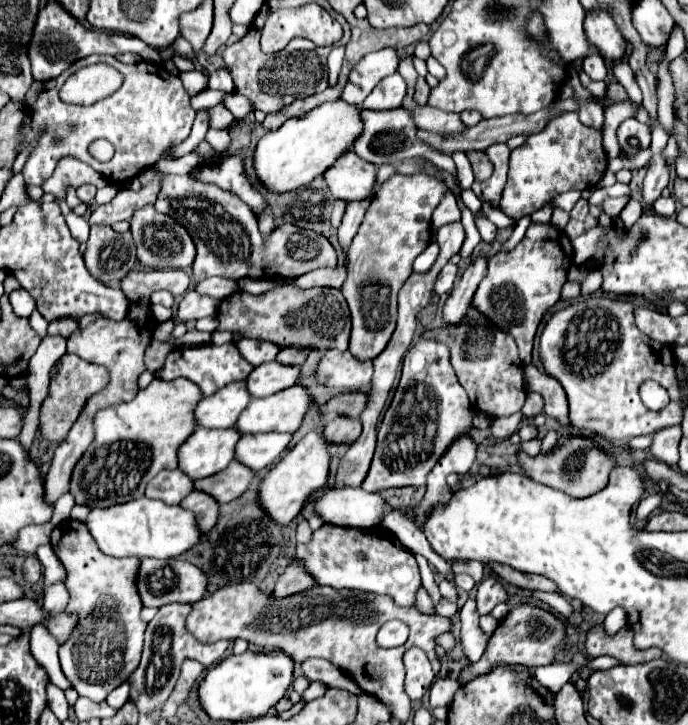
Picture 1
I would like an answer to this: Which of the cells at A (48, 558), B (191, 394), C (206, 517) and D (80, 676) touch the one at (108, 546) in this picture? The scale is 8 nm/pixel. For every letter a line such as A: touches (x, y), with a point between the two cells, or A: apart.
A: apart
B: touches (117, 503)
C: touches (192, 516)
D: touches (101, 550)

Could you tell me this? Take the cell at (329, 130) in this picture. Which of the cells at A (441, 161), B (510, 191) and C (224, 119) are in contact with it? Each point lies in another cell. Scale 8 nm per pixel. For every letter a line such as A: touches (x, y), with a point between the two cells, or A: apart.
A: touches (360, 129)
B: apart
C: apart

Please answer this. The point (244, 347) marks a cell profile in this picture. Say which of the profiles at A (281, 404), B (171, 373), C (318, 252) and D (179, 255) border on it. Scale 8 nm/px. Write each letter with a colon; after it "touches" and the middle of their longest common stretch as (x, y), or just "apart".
A: apart
B: touches (241, 356)
C: apart
D: apart

